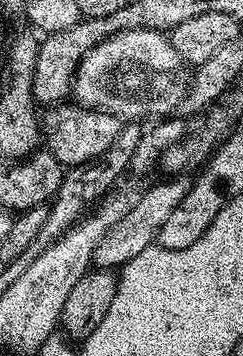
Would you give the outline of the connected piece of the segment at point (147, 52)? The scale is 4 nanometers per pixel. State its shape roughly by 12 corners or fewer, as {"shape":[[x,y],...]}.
{"shape":[[163,32],[79,61],[72,99],[122,121],[177,112],[191,76]]}

